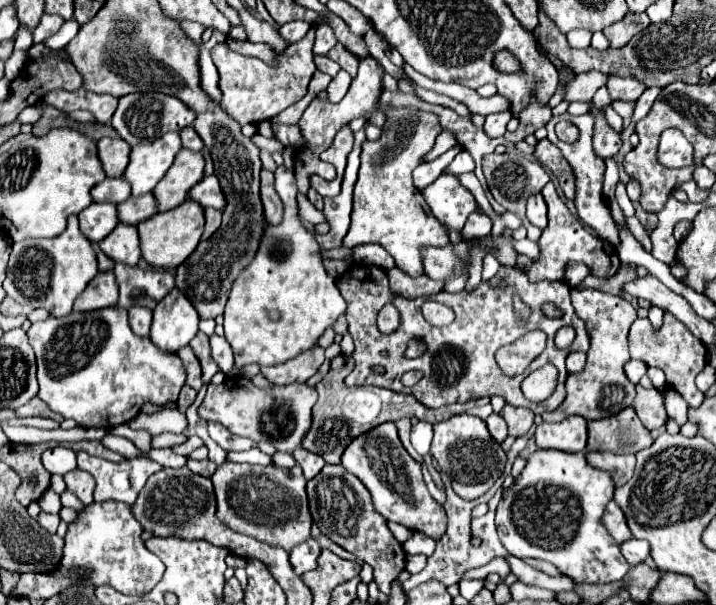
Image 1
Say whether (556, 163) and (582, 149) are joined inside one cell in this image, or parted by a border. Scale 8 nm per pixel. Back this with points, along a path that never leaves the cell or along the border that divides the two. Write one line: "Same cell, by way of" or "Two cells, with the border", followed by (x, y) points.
Two cells, with the border (547, 138), (554, 145), (558, 146), (562, 155), (574, 170), (577, 191), (574, 201)

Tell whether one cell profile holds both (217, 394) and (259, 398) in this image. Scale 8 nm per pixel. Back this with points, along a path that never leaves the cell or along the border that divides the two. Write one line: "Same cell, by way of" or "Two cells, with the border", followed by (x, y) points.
Same cell, by way of (237, 397)

